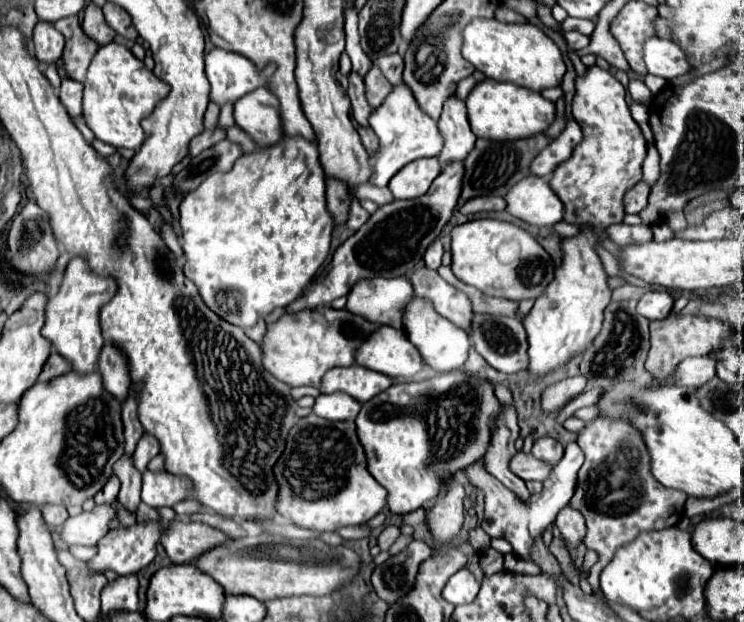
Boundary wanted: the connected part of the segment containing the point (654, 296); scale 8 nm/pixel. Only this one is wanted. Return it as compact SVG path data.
M646 293L638 301L638 313L650 321L654 319L666 319L672 311L674 299L668 293Z

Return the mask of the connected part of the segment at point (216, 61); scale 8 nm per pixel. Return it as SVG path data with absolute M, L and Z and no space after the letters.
M218 47L206 55L206 77L212 87L210 101L218 107L236 103L246 93L262 87L262 79L258 79L258 71L254 71L250 59L242 59L242 55L226 53Z

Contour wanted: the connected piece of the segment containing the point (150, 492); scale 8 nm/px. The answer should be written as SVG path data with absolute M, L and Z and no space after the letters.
M144 471L142 473L142 503L150 507L172 507L174 503L188 499L190 495L190 483L188 479L178 479L166 471L162 473L152 473Z

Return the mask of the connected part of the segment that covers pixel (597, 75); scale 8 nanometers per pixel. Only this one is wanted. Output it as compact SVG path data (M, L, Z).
M590 67L576 79L572 115L584 131L584 141L574 155L554 171L550 185L564 203L564 221L606 229L624 219L624 195L642 179L642 161L646 159L646 141L640 127L630 117L626 89L602 67Z

